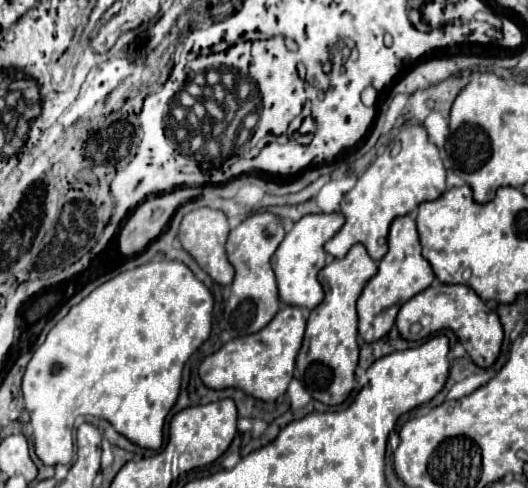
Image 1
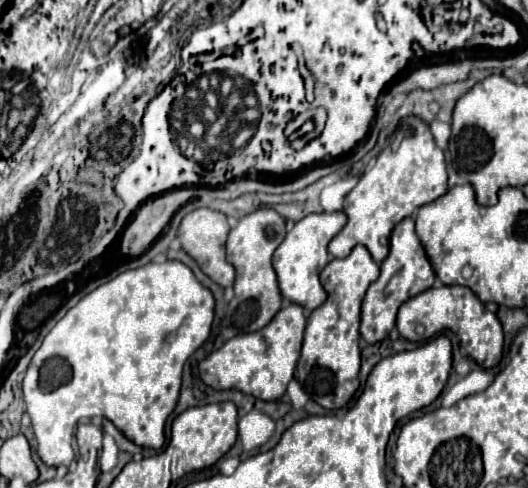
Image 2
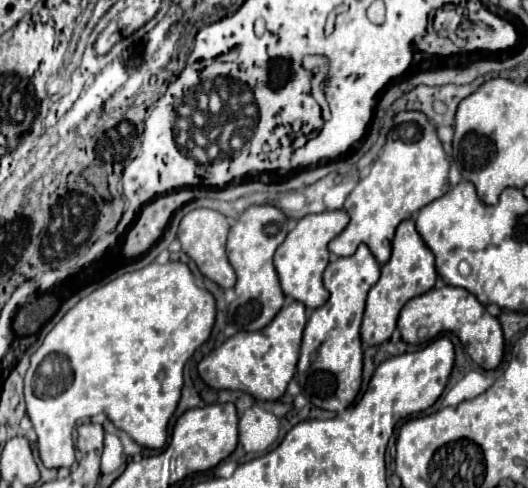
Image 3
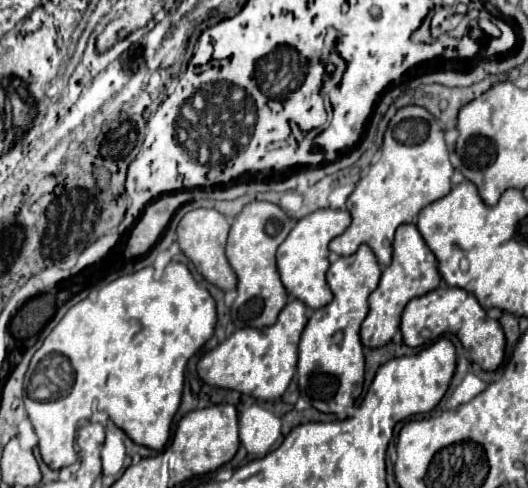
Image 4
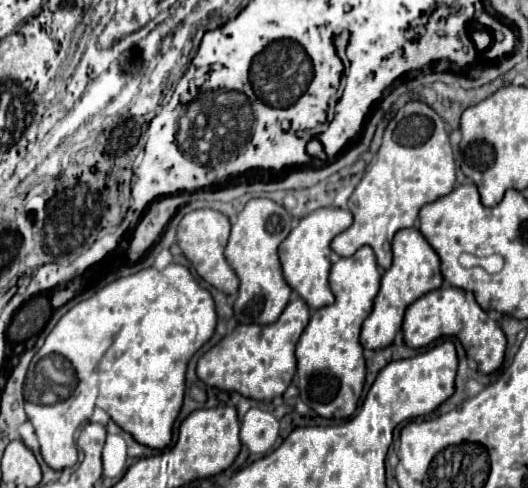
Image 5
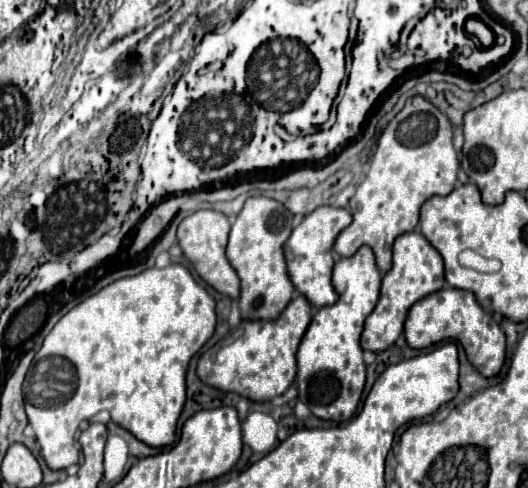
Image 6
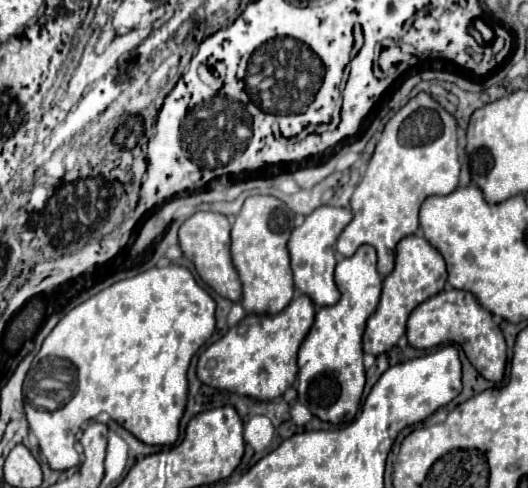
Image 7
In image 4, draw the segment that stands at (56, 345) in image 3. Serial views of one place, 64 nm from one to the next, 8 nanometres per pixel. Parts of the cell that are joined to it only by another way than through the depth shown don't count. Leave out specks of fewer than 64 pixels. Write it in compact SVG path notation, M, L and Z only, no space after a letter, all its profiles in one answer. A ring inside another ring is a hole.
M170 262L160 278L154 276L152 266L146 266L134 274L120 276L100 288L94 300L86 298L72 306L33 355L24 382L24 406L38 434L38 448L44 464L48 464L52 470L60 470L64 466L72 466L78 460L74 450L78 424L92 416L94 400L96 408L108 420L110 416L110 420L118 428L128 432L128 436L132 436L136 444L152 450L164 449L170 438L172 418L180 406L186 362L212 336L214 324L214 298L206 288L200 288L196 284L188 266L180 262Z

